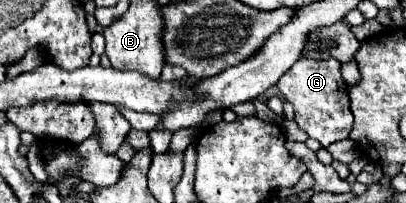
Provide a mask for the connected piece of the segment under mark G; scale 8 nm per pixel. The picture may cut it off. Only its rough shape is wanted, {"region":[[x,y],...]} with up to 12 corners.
{"region":[[301,58],[277,82],[321,146],[353,126],[335,58]]}

